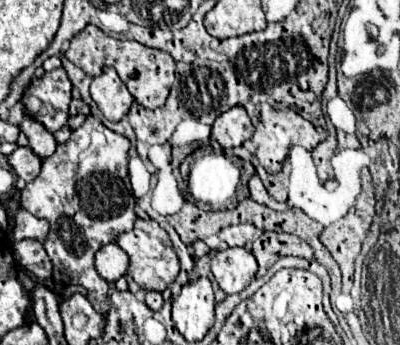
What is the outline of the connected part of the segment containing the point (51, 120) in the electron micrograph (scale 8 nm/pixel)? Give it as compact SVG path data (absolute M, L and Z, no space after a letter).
M63 68L45 72L37 86L27 88L23 96L25 114L31 112L49 132L57 132L69 120L71 82Z

